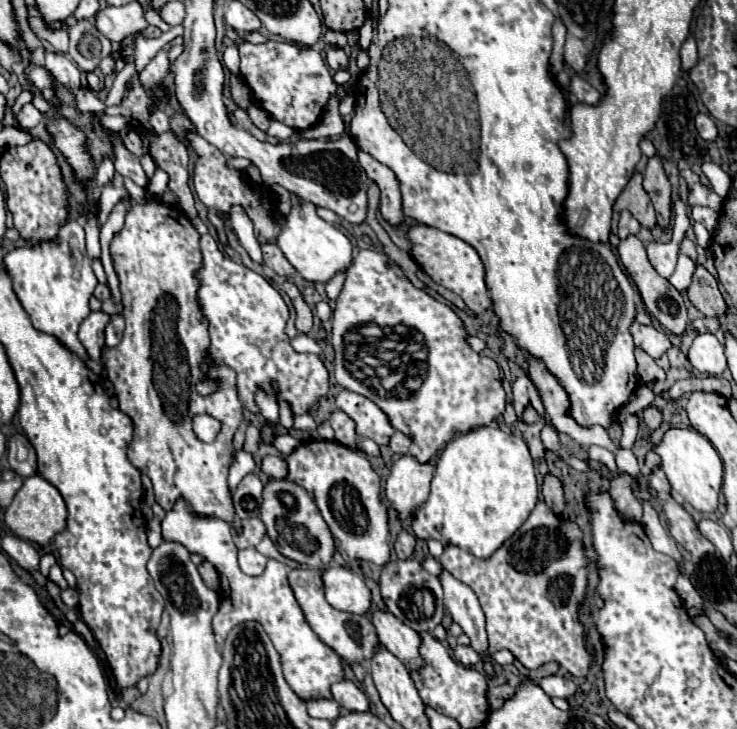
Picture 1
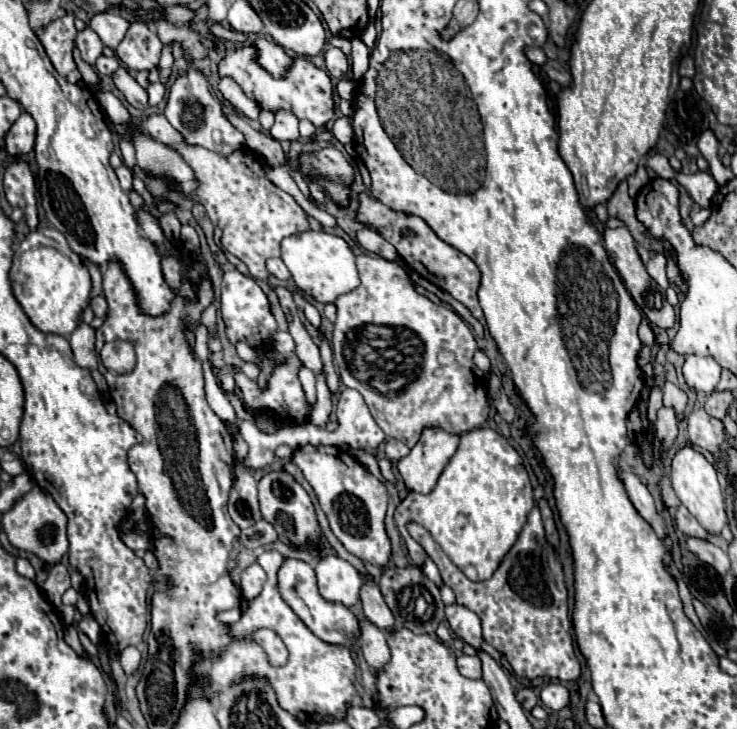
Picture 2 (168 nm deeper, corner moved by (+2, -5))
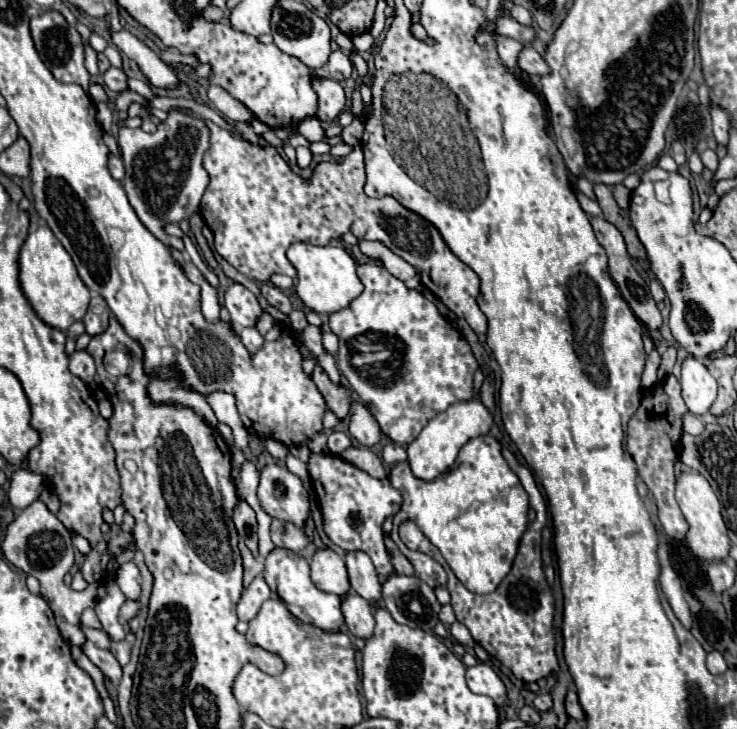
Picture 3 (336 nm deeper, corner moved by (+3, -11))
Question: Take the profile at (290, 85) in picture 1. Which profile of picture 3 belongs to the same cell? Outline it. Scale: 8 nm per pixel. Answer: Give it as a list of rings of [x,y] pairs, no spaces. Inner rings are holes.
[[[313,78],[311,86],[319,98],[315,116],[321,122],[333,122],[345,108],[345,92],[343,92],[341,84],[337,80],[329,80],[329,78]]]

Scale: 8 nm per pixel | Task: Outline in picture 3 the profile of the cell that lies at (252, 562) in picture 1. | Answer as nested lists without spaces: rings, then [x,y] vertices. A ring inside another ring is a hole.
[[[257,576],[241,594],[241,600],[237,604],[237,614],[239,614],[239,620],[245,620],[249,622],[261,608],[261,604],[271,596],[271,590],[269,586],[265,584],[263,576]]]

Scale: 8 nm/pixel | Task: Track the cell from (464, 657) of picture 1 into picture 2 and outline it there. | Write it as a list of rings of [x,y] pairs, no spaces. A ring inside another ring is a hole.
[[[462,654],[458,658],[458,670],[466,678],[472,678],[472,680],[482,678],[482,662],[480,662],[478,656],[466,656],[466,654]]]

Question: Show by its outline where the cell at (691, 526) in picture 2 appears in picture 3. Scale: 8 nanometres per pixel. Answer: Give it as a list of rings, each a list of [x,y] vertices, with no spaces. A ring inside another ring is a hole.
[[[667,376],[647,396],[641,398],[641,406],[629,420],[629,428],[627,428],[627,452],[637,464],[639,478],[647,484],[647,488],[655,496],[659,508],[659,524],[663,532],[673,540],[685,540],[689,530],[689,524],[675,500],[675,474],[673,474],[673,462],[677,458],[677,448],[683,428],[681,420],[685,412],[687,408],[681,398],[681,386],[675,376]]]

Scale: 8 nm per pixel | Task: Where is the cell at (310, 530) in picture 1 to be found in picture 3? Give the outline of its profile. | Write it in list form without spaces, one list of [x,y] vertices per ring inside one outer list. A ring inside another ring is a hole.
[[[265,466],[261,470],[257,498],[263,508],[273,518],[305,528],[309,518],[309,496],[301,480],[281,466]]]

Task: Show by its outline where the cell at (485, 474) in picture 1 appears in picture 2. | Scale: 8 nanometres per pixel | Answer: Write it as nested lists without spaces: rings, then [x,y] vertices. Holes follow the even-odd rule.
[[[484,426],[460,436],[460,446],[440,474],[434,490],[430,494],[410,490],[396,508],[394,520],[406,542],[410,558],[418,568],[424,566],[426,552],[416,540],[410,538],[406,530],[408,522],[418,522],[424,526],[468,580],[482,582],[492,576],[496,566],[500,566],[534,505],[532,484],[526,468],[522,466],[522,458],[496,430]]]

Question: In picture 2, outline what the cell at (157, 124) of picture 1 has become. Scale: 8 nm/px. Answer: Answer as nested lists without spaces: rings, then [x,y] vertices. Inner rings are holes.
[[[118,68],[114,74],[112,74],[112,80],[114,80],[114,86],[124,94],[124,98],[138,110],[146,110],[148,106],[148,94],[146,90],[128,74],[126,68]]]

